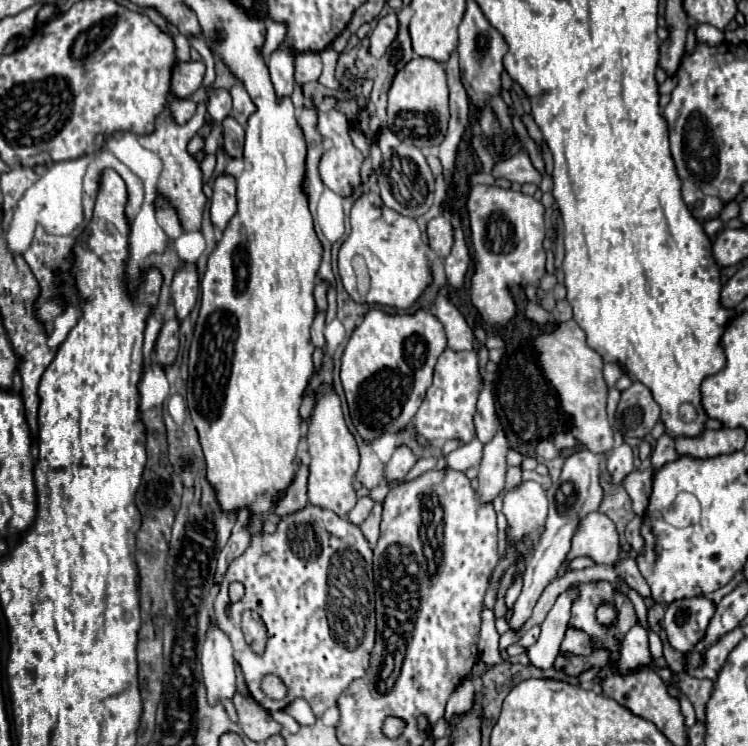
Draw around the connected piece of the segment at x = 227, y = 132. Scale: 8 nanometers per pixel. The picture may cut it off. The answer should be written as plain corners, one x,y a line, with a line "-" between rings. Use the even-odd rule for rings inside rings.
235,118
223,120
223,140
225,140
225,152
231,158
243,158
243,144
245,144
245,130

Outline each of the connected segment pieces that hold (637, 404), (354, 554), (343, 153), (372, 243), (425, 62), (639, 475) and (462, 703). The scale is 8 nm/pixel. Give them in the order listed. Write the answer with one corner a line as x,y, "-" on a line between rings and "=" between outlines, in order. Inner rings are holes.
633,382
621,392
621,400
613,418
613,432
617,440
645,438
659,420
659,406
647,386
=
307,504
305,510
299,510
297,514
289,514
289,518
283,518
277,524
275,534
261,534
261,538
251,538
249,548
231,562
219,590
219,600
215,598
215,614
219,628
229,636
233,650
235,650
235,662
239,664
247,688
251,696
265,708
265,710
283,710
293,700
303,698
313,708
313,714
317,718
323,716
323,712
337,704
339,694
357,678
363,678
369,668
369,656
375,644
375,582
373,582
373,570
371,570
371,558
373,550
365,536
361,534
359,526
347,522
345,518
339,518
331,510
321,510
313,504
-
241,582
245,586
245,594
237,602
229,602
229,584
-
225,606
233,608
233,618
225,616
-
245,610
255,610
265,626
267,626
267,650
263,656
257,656
249,650
249,646
243,640
241,632
241,614
-
265,674
277,674
285,686
289,688
289,694
275,702
269,700
261,688
259,682
=
335,108
329,110
329,112
317,114
317,132
323,136
323,142
325,142
325,152
319,160
319,174
321,174
323,184
343,198
351,196
353,190
361,184
359,172
361,172
361,164
365,160
363,154
353,146
351,136
349,136
349,128
351,128
349,118
=
375,192
357,198
351,208
351,234
339,250
339,274
345,290
355,302
407,310
417,300
421,290
431,282
429,260
425,256
425,244
421,242
421,232
415,218
401,216
395,210
387,208
381,196
-
357,254
365,258
367,272
371,278
367,294
361,294
357,290
357,276
351,264
=
413,58
401,68
389,90
387,126
403,142
409,140
417,148
439,146
449,126
449,90
447,74
439,62
431,58
=
633,470
623,482
623,488
627,490
631,504
633,504
633,512
637,516
643,516
643,512
649,504
651,486
653,486
651,478
653,478
653,470
=
465,678
465,680
455,688
455,692
451,694
451,698
449,698
449,702
447,702
445,722
449,724
455,716
465,716
465,714
471,710
473,702
475,702
475,694
477,694
477,690
475,690
473,678

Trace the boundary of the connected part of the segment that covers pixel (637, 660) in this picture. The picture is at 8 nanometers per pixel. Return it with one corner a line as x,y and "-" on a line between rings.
637,622
623,640
621,648
621,658
615,662
619,672
629,672
633,668
641,666
651,666
651,652
649,652
649,640
647,640
647,630

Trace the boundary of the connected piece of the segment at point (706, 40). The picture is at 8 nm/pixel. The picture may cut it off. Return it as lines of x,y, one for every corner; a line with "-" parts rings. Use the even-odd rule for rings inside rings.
699,24
695,28
695,38
697,42
703,42
707,46
717,46
725,41
725,34
713,26
705,26
705,24

